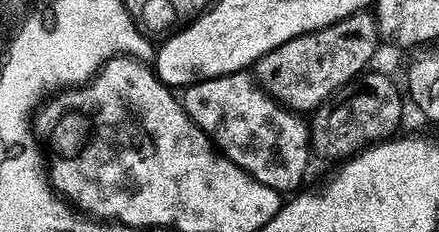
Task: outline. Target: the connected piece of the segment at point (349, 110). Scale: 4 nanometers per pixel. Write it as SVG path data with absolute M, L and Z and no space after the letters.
M365 72L340 87L323 106L317 106L310 118L311 153L320 158L348 160L377 142L391 139L395 130L401 129L403 104L401 87L399 90L392 81L387 74Z

